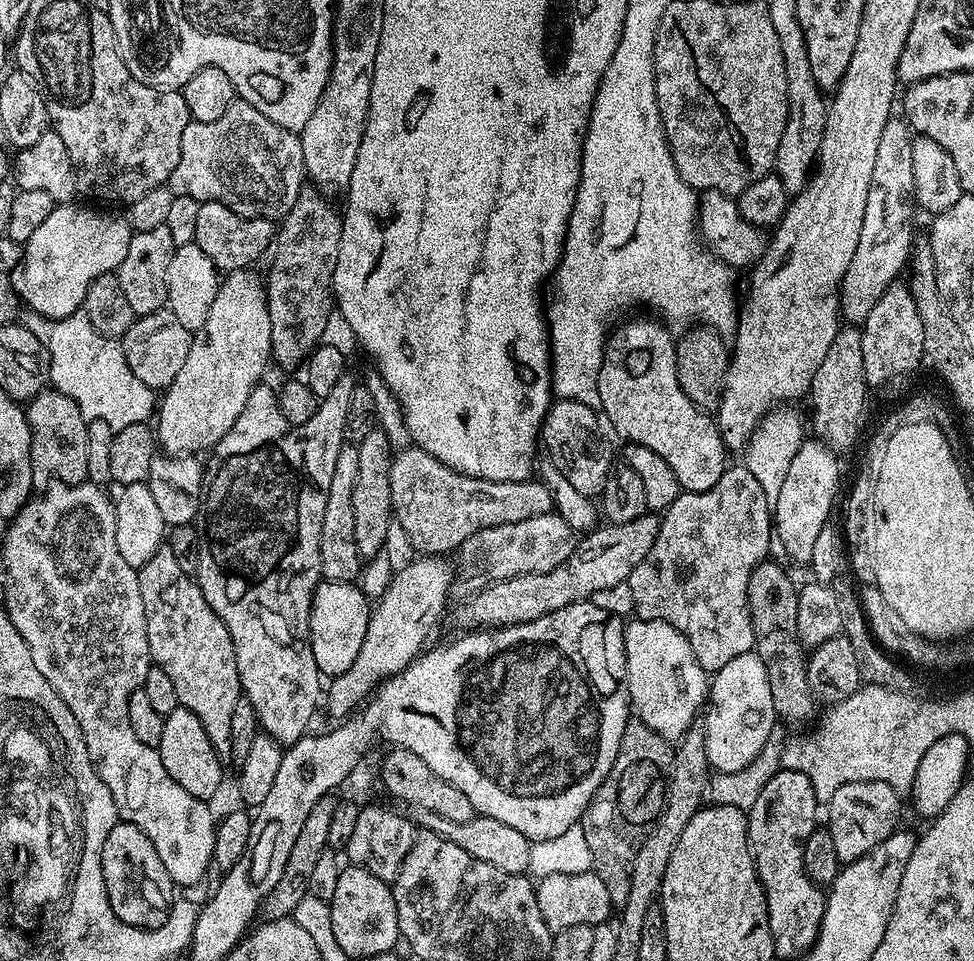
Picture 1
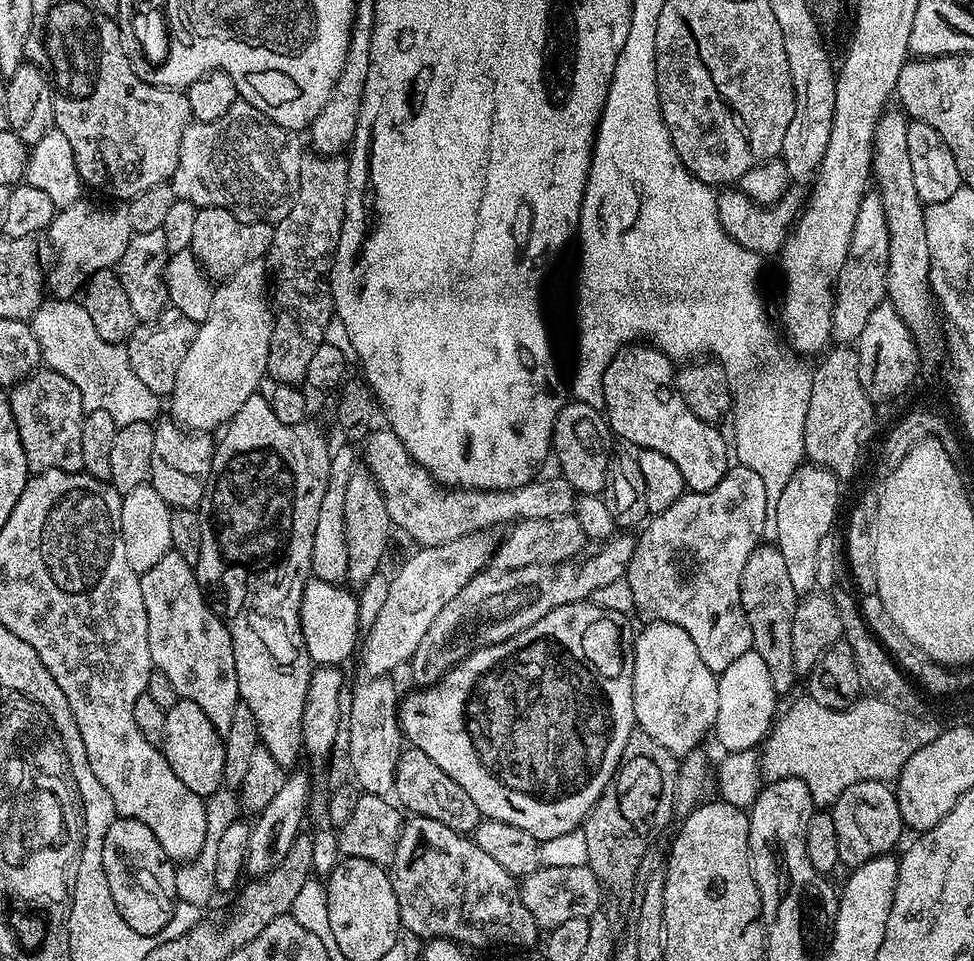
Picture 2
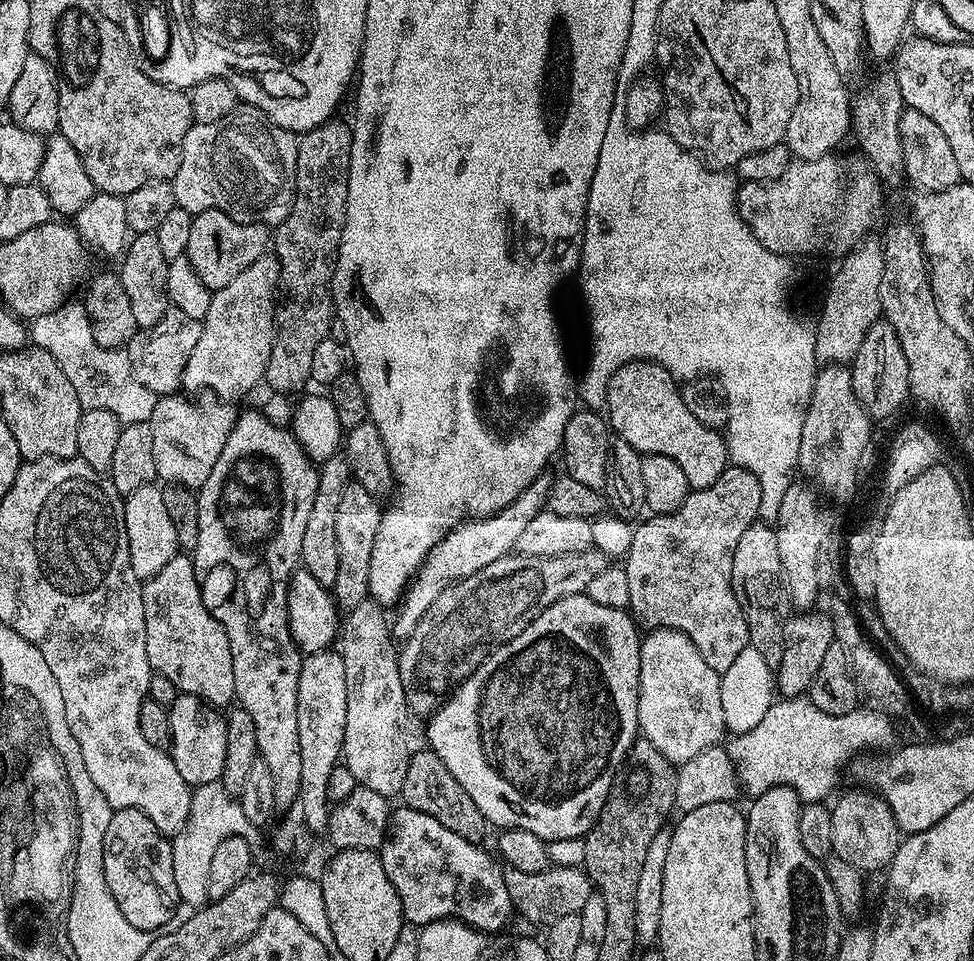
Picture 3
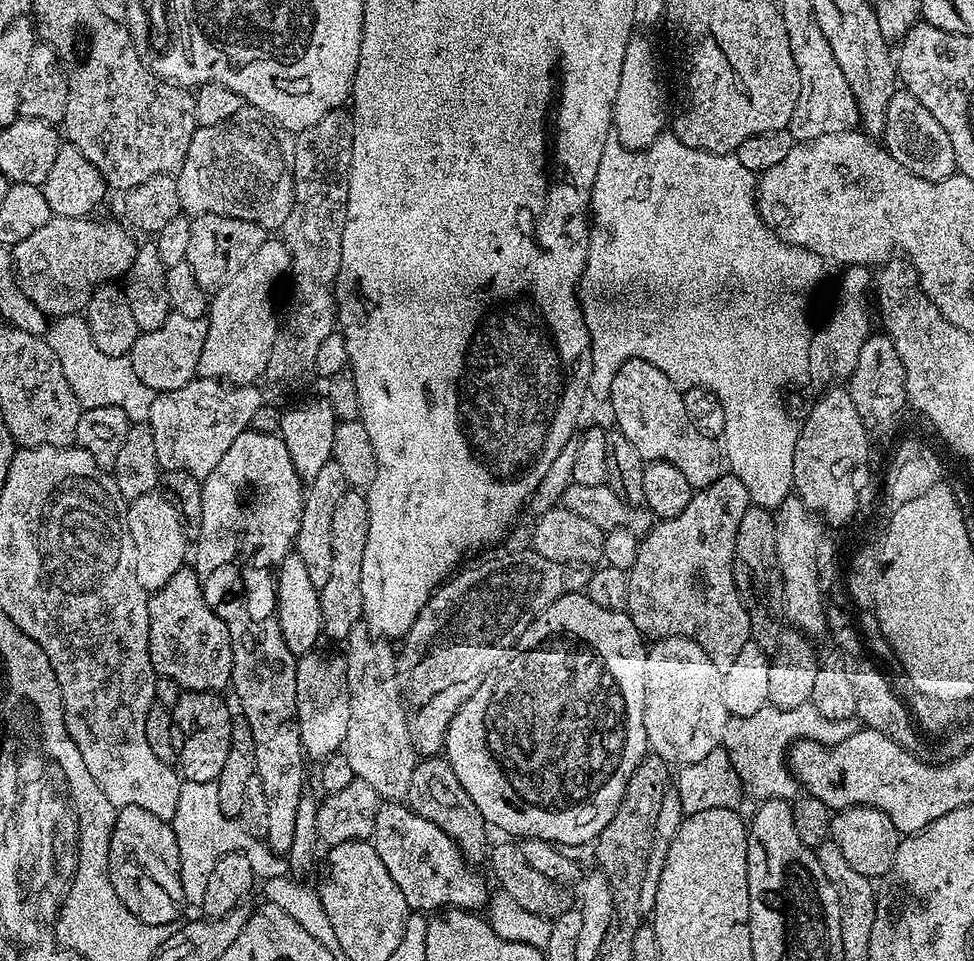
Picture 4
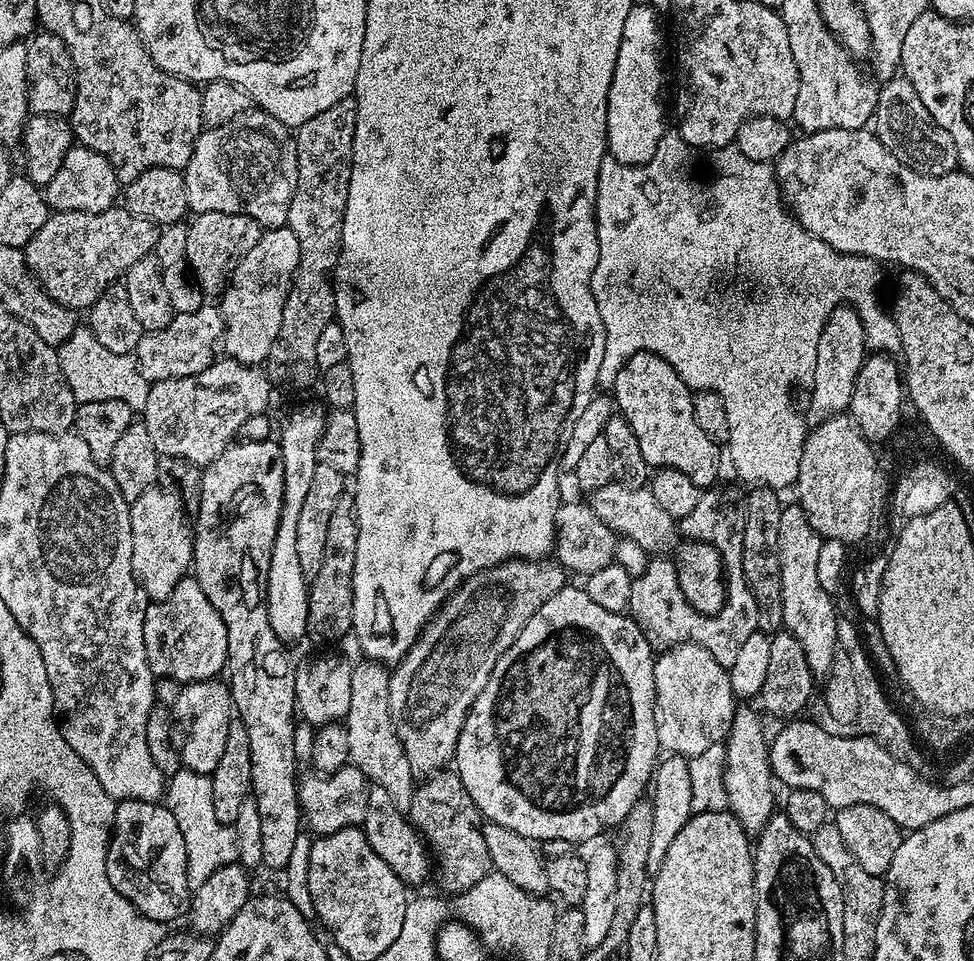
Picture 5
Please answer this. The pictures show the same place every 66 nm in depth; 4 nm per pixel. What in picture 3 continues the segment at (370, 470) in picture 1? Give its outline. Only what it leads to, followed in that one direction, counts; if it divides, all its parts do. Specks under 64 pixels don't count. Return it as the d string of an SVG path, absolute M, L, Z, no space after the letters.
M349 482L346 490L342 490L334 522L334 531L338 537L338 578L334 578L330 589L337 609L347 610L358 606L358 602L369 599L370 556L374 554L382 511L382 504L376 500L379 500L377 493L366 490L366 486L355 482Z

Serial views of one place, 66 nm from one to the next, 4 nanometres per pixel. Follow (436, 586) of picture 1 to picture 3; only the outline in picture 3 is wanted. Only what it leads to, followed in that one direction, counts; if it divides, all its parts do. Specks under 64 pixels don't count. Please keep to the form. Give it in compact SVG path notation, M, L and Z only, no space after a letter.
M548 474L534 478L534 482L530 482L530 486L526 486L526 490L518 494L518 498L505 506L501 512L462 522L437 542L413 576L412 583L404 590L404 595L395 609L396 620L394 616L394 623L390 628L391 635L396 638L408 637L416 629L418 622L422 622L426 610L434 606L434 602L449 586L470 578L470 574L478 574L478 570L490 566L490 562L498 562L498 558L513 555L518 538L522 538L526 525L547 509L553 481L553 477L548 477Z

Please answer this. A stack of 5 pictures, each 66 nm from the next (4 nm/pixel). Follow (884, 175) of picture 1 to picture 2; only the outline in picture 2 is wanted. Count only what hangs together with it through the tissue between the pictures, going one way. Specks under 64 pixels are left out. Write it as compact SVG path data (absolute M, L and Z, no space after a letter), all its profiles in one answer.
M879 191L867 193L858 210L858 222L854 222L854 234L846 262L838 270L834 310L832 311L832 340L848 346L859 340L870 314L885 303L888 290L888 255L890 254L890 234L886 226L886 214L880 201Z

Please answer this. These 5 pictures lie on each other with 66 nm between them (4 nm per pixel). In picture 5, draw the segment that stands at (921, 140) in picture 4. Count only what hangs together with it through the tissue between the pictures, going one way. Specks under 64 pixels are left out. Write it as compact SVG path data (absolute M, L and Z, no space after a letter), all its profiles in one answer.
M903 74L893 75L879 85L876 94L876 115L874 117L874 131L876 136L910 170L919 176L941 176L957 171L958 157L954 138L922 106L922 98L918 98L918 90L914 90L912 83Z

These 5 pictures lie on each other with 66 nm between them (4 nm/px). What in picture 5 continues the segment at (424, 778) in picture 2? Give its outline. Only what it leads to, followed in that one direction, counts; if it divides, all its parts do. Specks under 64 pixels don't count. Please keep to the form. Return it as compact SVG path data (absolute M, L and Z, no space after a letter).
M455 771L433 772L423 782L417 783L407 815L416 831L423 835L434 857L435 867L436 864L440 867L440 884L446 891L459 894L470 890L470 886L482 882L482 878L493 871L480 811Z

